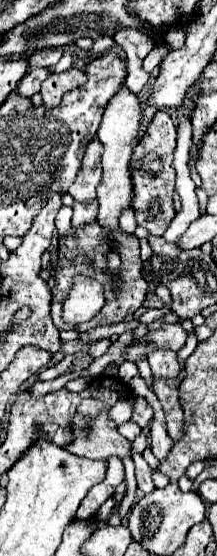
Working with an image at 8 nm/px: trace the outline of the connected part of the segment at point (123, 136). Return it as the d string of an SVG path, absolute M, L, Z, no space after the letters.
M123 87L109 103L103 121L99 125L97 131L97 139L103 143L105 151L103 151L103 179L97 187L97 201L99 201L99 213L97 213L97 221L107 229L107 233L113 233L119 229L119 215L125 207L131 205L131 197L133 197L133 183L131 183L131 173L129 173L129 161L131 161L131 153L137 145L137 131L141 125L141 105L139 99L127 91L127 87Z

